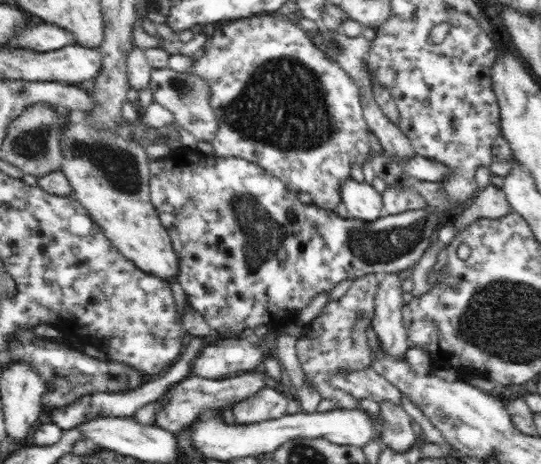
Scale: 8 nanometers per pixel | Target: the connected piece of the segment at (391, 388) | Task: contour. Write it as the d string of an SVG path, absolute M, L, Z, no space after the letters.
M372 366L356 371L342 370L329 379L329 384L349 393L358 400L370 398L377 403L390 401L402 406L401 391L374 371Z

